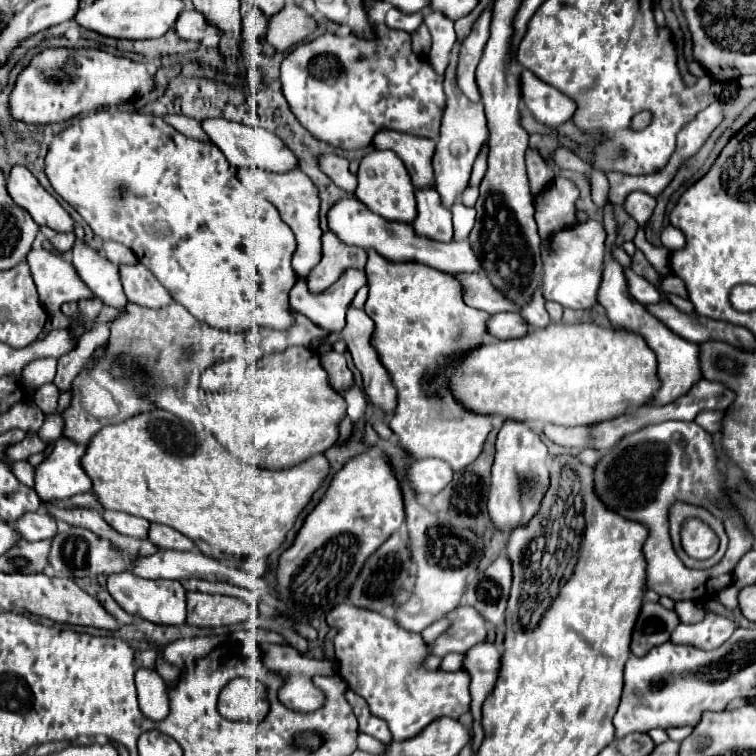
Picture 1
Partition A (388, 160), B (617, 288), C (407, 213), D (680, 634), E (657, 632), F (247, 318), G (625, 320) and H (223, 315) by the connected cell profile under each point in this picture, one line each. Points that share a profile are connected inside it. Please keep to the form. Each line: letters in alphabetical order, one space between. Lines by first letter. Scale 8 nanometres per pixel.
A C
B G
D
E
F H

